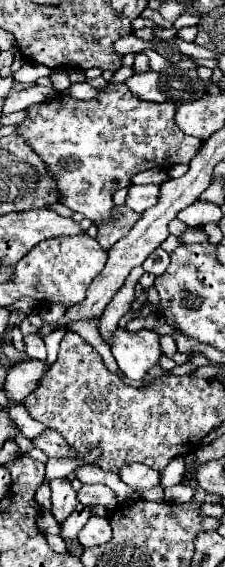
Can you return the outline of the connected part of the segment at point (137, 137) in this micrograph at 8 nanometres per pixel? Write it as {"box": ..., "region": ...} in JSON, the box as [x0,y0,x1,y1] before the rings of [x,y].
{"box":[17,83,201,223],"region":[[[111,83],[89,101],[61,93],[51,101],[29,105],[25,113],[25,121],[17,127],[17,133],[43,159],[47,173],[55,177],[59,201],[93,223],[111,219],[111,209],[115,207],[113,193],[121,187],[129,187],[129,181],[135,173],[147,171],[151,167],[167,169],[173,165],[189,165],[201,147],[199,139],[185,135],[175,125],[175,103],[149,103],[137,99],[131,95],[125,83]]]}

